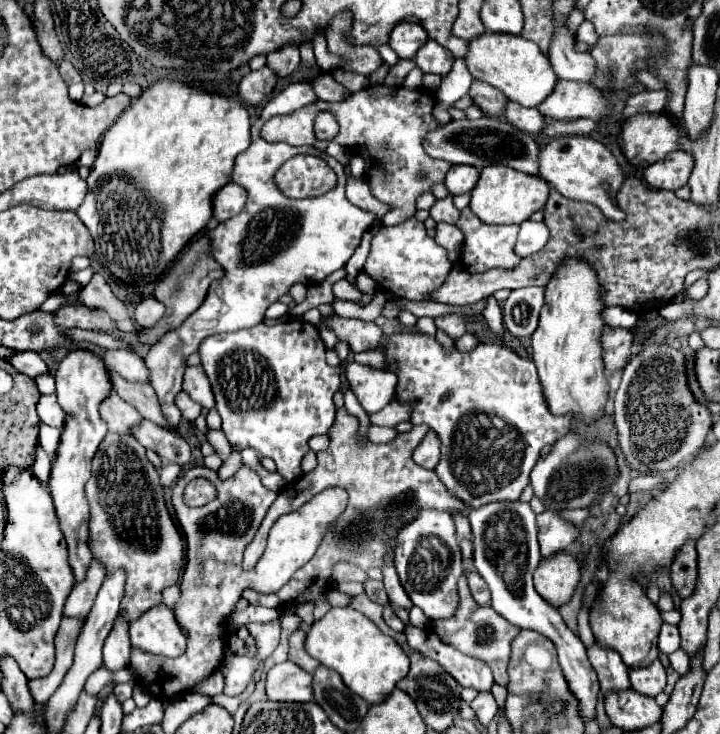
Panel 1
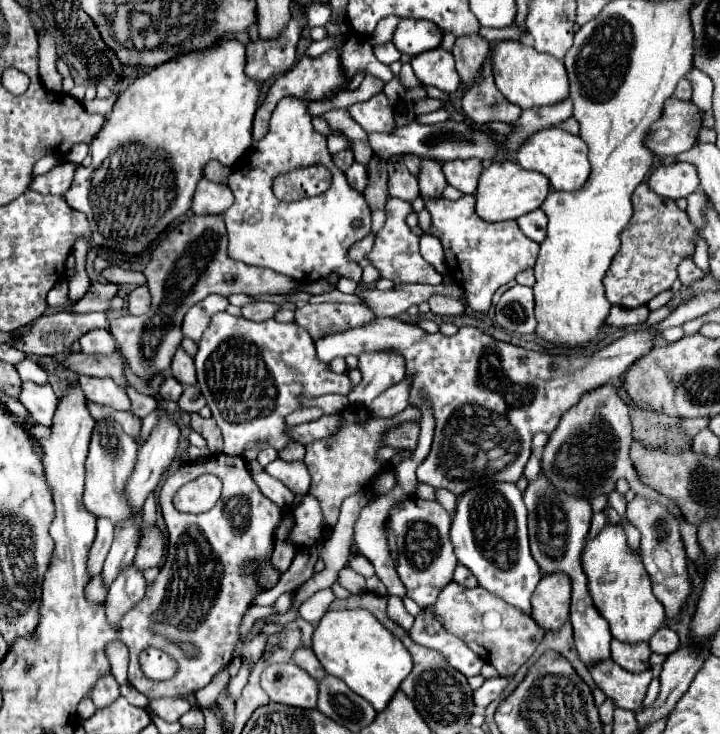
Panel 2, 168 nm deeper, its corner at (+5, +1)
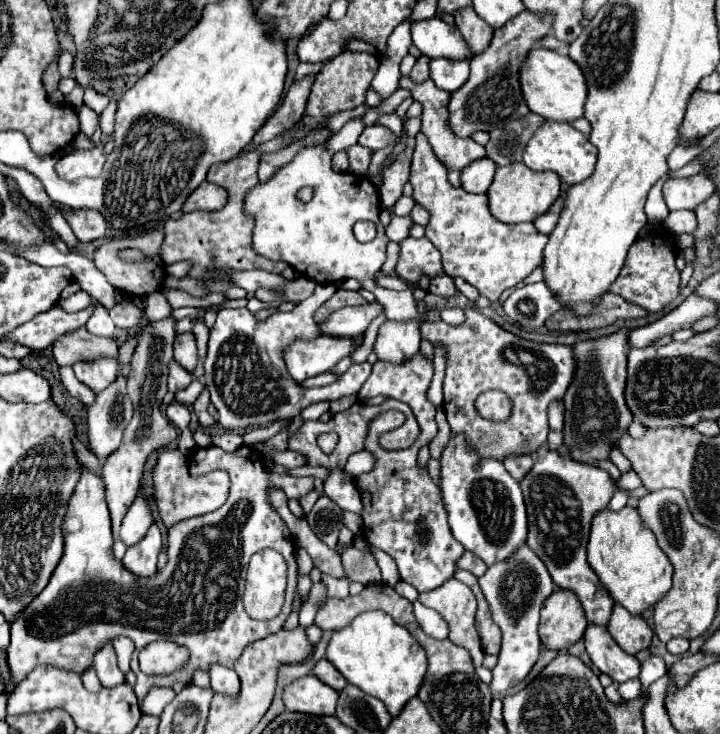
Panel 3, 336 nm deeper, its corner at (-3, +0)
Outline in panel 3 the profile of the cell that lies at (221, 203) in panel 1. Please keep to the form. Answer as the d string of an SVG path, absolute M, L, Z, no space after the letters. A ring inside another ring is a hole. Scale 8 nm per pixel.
M204 182L200 184L200 188L196 188L192 192L192 196L188 196L186 204L184 204L184 212L194 212L194 210L218 210L224 208L228 202L228 192L216 184Z

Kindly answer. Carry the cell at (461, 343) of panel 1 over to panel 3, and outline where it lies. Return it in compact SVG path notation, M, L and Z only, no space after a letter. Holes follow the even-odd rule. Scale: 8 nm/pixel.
M462 308L442 310L442 320L448 322L448 324L462 324L464 322L464 310Z

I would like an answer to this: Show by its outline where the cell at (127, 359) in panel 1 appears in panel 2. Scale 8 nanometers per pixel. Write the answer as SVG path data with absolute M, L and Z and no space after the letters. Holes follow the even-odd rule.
M94 329L94 331L88 331L80 337L80 349L84 353L104 353L104 355L110 355L116 351L114 347L114 339L112 339L112 333L108 329Z

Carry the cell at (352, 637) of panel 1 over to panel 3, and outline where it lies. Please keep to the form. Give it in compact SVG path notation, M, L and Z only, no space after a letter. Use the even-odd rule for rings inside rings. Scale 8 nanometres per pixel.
M380 610L360 614L348 626L334 630L326 658L350 684L382 700L390 716L398 716L404 704L418 694L426 672L426 654L416 638Z

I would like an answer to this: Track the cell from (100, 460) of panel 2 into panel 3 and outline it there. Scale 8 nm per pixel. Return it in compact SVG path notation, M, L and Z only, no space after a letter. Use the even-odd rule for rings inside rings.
M120 376L106 392L96 394L96 404L88 408L88 440L98 460L106 460L122 444L124 428L132 420L132 400L126 392L126 380Z

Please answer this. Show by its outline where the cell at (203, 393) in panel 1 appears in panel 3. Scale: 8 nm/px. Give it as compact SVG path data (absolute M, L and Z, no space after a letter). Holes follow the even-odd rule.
M190 332L180 334L174 344L174 360L188 372L196 370L198 364L198 352L196 352L196 342Z

